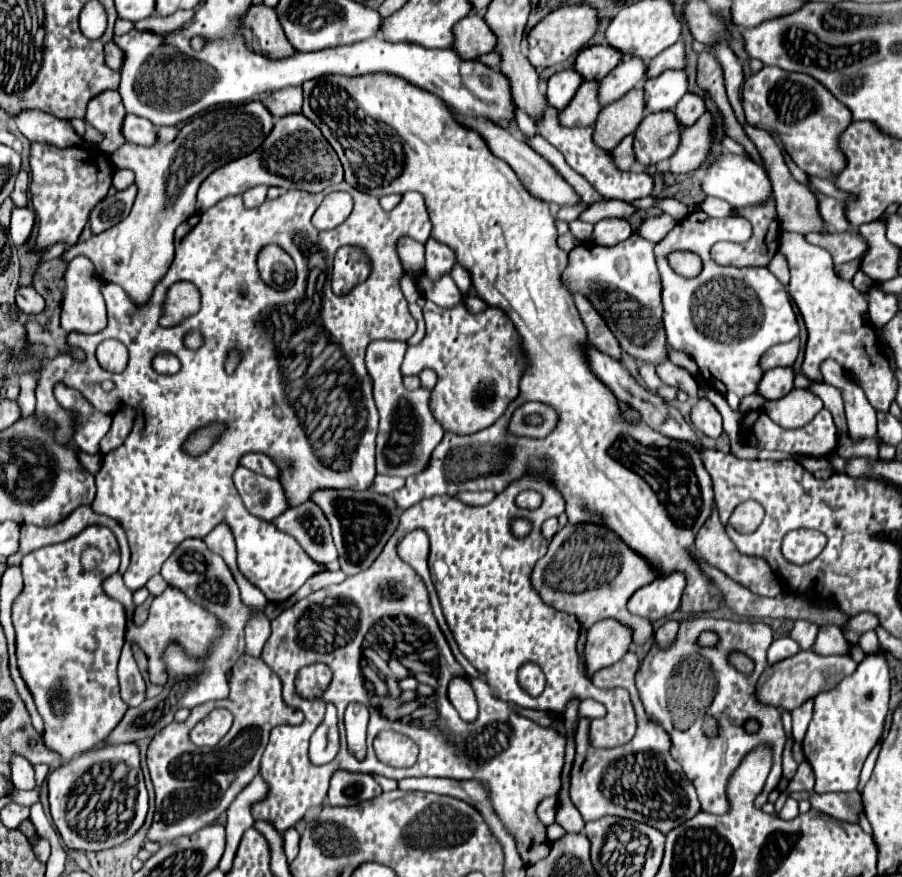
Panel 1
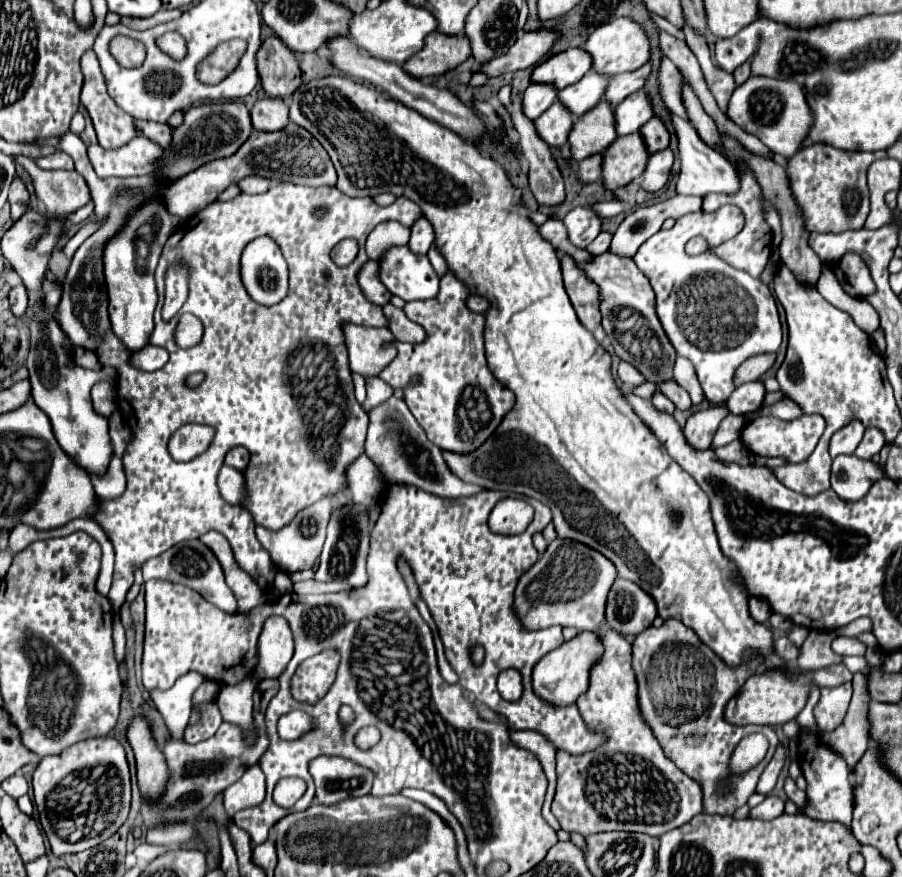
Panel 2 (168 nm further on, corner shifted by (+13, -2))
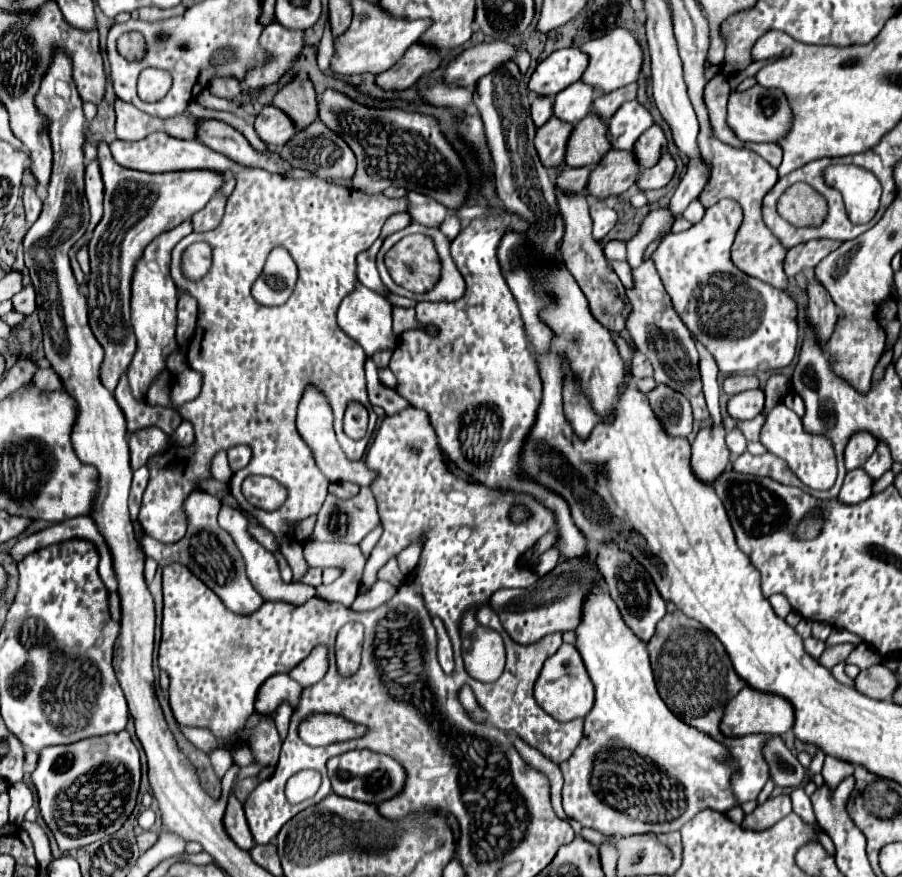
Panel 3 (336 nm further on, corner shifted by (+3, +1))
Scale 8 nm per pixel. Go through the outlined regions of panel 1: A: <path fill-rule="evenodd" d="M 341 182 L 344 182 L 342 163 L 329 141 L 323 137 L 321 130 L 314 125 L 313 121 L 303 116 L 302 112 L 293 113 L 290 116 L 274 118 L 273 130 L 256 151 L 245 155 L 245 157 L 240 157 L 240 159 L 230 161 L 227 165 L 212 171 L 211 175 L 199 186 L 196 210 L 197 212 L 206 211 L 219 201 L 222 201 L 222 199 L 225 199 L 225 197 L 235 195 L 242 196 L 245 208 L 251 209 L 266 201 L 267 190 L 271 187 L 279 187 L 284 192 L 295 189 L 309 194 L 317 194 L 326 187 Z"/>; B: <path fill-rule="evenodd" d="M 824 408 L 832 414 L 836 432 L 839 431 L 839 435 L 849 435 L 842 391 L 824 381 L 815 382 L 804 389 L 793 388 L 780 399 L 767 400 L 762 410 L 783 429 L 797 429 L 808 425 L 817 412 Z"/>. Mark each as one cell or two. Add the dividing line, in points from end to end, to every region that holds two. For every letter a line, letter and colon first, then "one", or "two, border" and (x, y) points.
A: two, border (268, 187), (260, 184), (249, 188), (242, 196)
B: two, border (807, 388), (820, 399), (824, 407)

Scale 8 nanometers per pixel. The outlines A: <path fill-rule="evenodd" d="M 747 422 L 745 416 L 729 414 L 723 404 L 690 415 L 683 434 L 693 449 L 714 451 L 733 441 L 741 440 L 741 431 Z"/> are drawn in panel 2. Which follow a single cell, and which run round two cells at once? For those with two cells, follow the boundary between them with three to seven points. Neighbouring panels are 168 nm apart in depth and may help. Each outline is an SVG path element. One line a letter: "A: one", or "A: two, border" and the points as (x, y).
A: two, border (728, 413), (719, 422), (712, 437), (711, 448)

